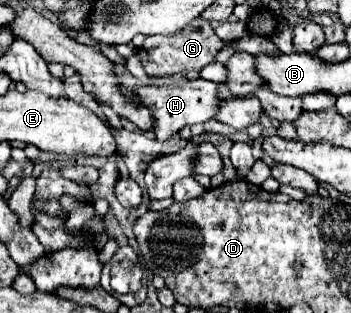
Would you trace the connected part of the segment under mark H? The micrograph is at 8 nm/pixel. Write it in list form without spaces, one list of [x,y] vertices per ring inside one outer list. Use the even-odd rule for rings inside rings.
[[[113,62],[113,74],[117,74],[117,84],[121,86],[121,90],[125,90],[125,94],[129,94],[129,98],[137,98],[141,106],[149,106],[149,110],[153,110],[153,130],[159,140],[167,140],[171,134],[179,132],[187,124],[207,122],[217,112],[219,106],[217,82],[197,78],[193,82],[183,82],[183,84],[163,84],[163,82],[143,84],[135,76],[131,76],[125,64],[117,62]]]

